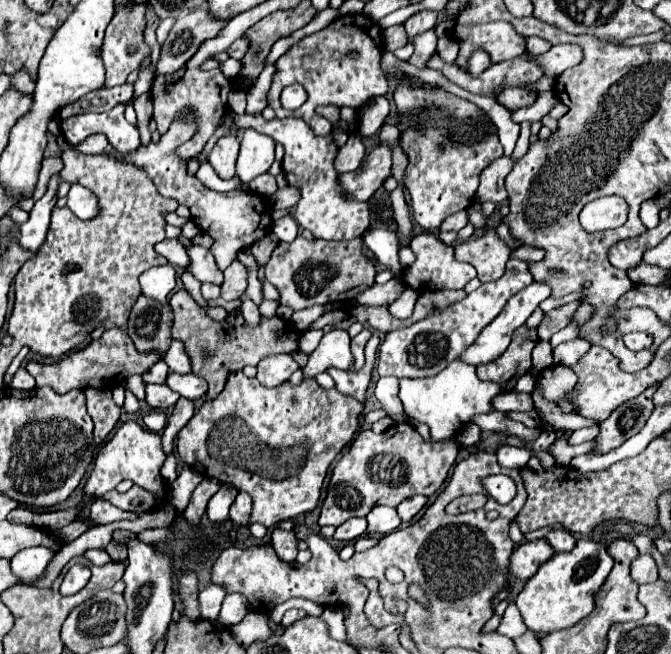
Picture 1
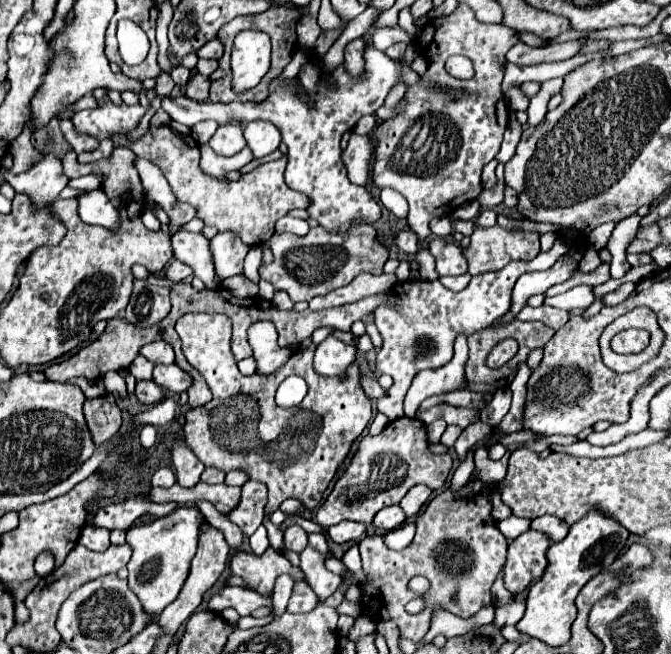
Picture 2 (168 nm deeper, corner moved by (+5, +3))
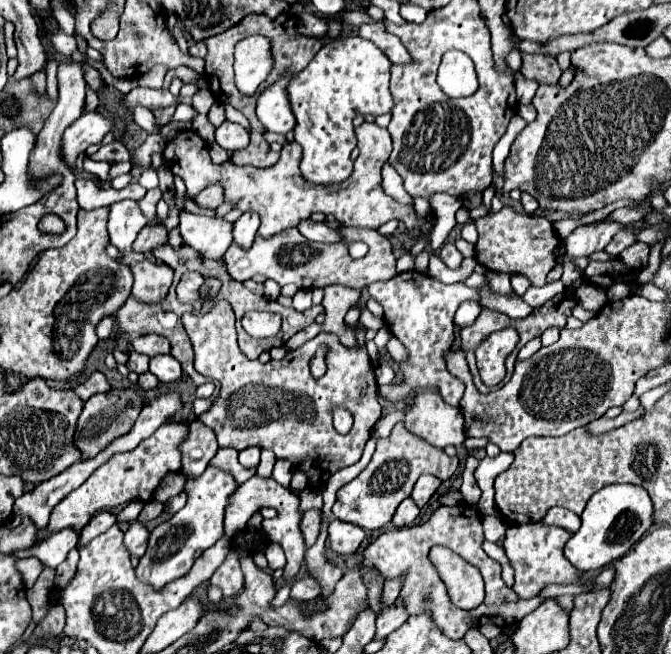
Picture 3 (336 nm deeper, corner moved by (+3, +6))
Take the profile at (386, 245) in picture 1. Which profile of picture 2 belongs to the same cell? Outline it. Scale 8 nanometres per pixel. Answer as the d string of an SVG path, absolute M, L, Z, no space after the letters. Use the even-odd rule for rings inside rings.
M399 231L399 233L393 237L393 241L391 241L391 243L395 243L401 251L405 251L405 253L413 255L413 253L419 249L417 241L419 241L419 239L415 237L415 233L411 233L411 231Z

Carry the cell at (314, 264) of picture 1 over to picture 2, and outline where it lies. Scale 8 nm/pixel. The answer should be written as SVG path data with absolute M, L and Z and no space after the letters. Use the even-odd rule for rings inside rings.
M371 225L355 227L351 233L327 233L323 227L311 227L307 235L295 237L289 233L273 235L267 245L273 251L273 263L259 267L261 279L269 281L275 289L289 293L291 301L311 301L317 295L327 295L337 287L349 285L359 273L381 275L389 257L387 247L377 239L377 231Z

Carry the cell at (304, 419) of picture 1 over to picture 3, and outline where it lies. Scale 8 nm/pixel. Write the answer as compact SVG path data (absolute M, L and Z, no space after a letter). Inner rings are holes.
M217 300L203 316L187 312L181 320L193 342L197 372L221 382L221 394L213 408L199 418L213 428L221 448L233 446L243 450L261 446L273 450L277 458L287 458L297 464L297 468L307 474L309 486L317 490L325 486L331 472L359 462L365 442L369 440L375 422L381 418L375 372L365 348L365 328L355 326L357 348L343 346L337 334L321 332L301 348L289 352L281 362L269 360L267 364L261 364L259 360L249 360L241 354L235 314L227 300ZM321 344L329 346L327 374L315 380L309 364ZM335 406L349 408L355 418L355 424L347 434L339 434L333 428L331 412Z

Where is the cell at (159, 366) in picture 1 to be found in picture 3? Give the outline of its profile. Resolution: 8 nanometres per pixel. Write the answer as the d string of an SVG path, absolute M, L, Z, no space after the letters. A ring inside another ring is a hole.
M133 350L133 354L129 354L129 360L127 360L127 366L129 370L141 374L141 372L147 372L147 366L149 366L149 358L145 354L139 354Z

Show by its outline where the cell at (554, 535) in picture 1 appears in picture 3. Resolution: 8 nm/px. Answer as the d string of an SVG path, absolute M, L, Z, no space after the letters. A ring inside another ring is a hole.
M555 506L547 512L547 516L543 518L543 524L549 524L549 526L561 526L569 532L577 532L579 526L581 526L581 518L577 514L573 514L571 510L567 508L561 508L561 506Z

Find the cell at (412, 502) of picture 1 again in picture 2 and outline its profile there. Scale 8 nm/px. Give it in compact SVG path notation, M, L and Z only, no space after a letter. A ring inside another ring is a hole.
M425 485L411 487L411 489L407 491L407 495L401 499L399 507L403 509L403 513L405 513L407 517L415 517L415 515L421 511L421 507L429 501L431 493L433 493L433 491L431 491L431 489L427 489Z

